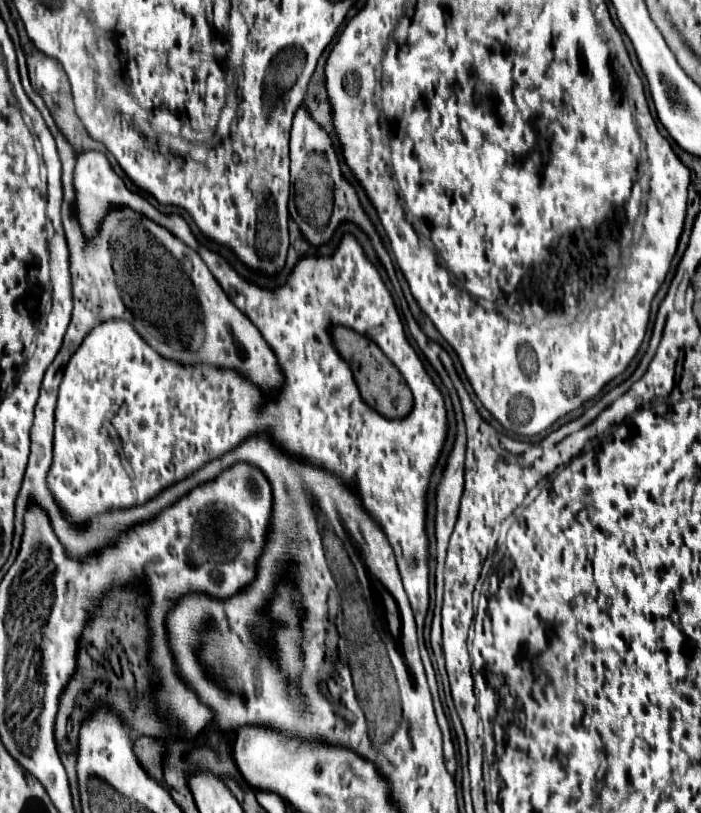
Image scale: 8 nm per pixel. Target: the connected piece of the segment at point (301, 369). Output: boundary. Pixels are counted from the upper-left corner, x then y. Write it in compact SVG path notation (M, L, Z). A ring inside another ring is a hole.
M86 151L78 155L74 167L74 193L76 193L76 219L86 239L94 239L102 227L102 217L112 209L126 207L136 213L146 215L150 221L168 229L174 237L194 249L214 279L220 283L228 299L258 327L268 345L280 359L280 365L286 375L286 385L278 401L266 399L262 392L248 379L235 371L220 371L214 367L178 367L162 359L152 347L142 343L142 337L134 333L128 323L114 319L114 323L102 323L94 329L82 343L82 347L72 355L66 365L66 375L60 385L55 409L56 431L54 431L54 463L47 477L48 487L62 509L66 511L72 523L84 523L88 517L120 507L134 507L164 487L186 477L186 471L194 471L214 457L230 451L234 445L242 443L248 435L258 429L268 429L276 443L282 443L286 449L296 451L306 461L322 465L328 471L334 471L350 491L358 493L364 507L386 531L390 545L396 553L396 561L402 583L412 611L416 613L418 637L424 645L422 625L428 611L428 537L424 531L424 497L432 469L440 457L440 449L446 439L446 409L442 393L432 383L430 375L424 371L422 361L416 351L410 347L404 335L402 321L396 313L394 301L384 287L376 267L366 259L362 247L352 235L346 235L332 257L322 259L302 259L294 267L290 279L284 287L276 291L260 289L252 283L246 283L218 253L212 253L200 245L186 221L178 215L162 215L148 201L126 189L124 181L112 171L108 159L98 151ZM330 325L344 325L354 329L360 335L372 339L384 355L398 367L408 387L414 393L414 411L406 419L386 419L372 411L362 399L348 365L336 353L330 339Z

